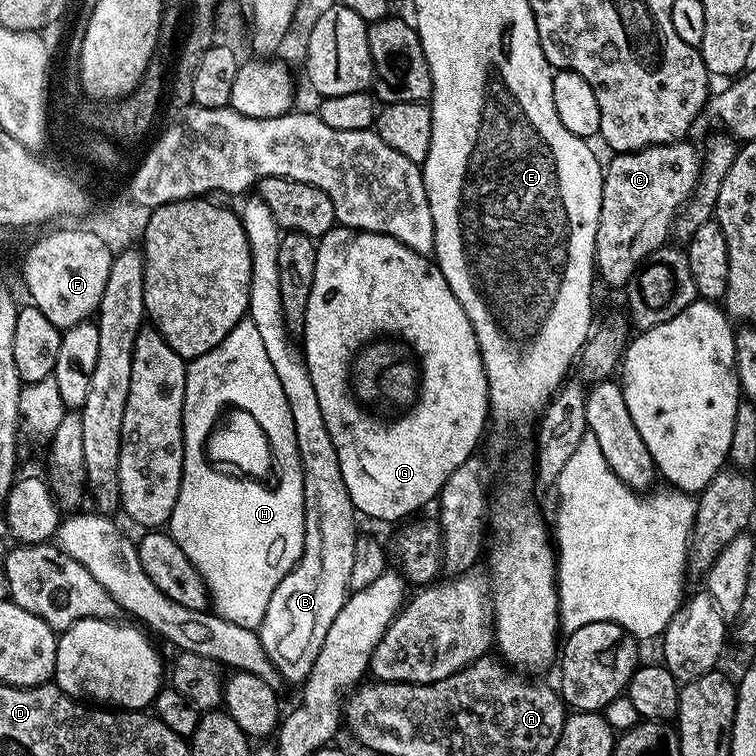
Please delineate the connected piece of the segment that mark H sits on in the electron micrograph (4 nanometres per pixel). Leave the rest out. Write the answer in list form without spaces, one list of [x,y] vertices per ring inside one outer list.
[[[239,320],[218,346],[196,357],[187,370],[184,473],[178,502],[174,502],[170,535],[204,580],[211,611],[226,622],[256,630],[266,614],[266,606],[270,606],[270,594],[290,574],[304,545],[302,470],[294,438],[294,418],[290,418],[286,394],[282,394],[278,374],[274,374],[274,366],[252,320]]]

